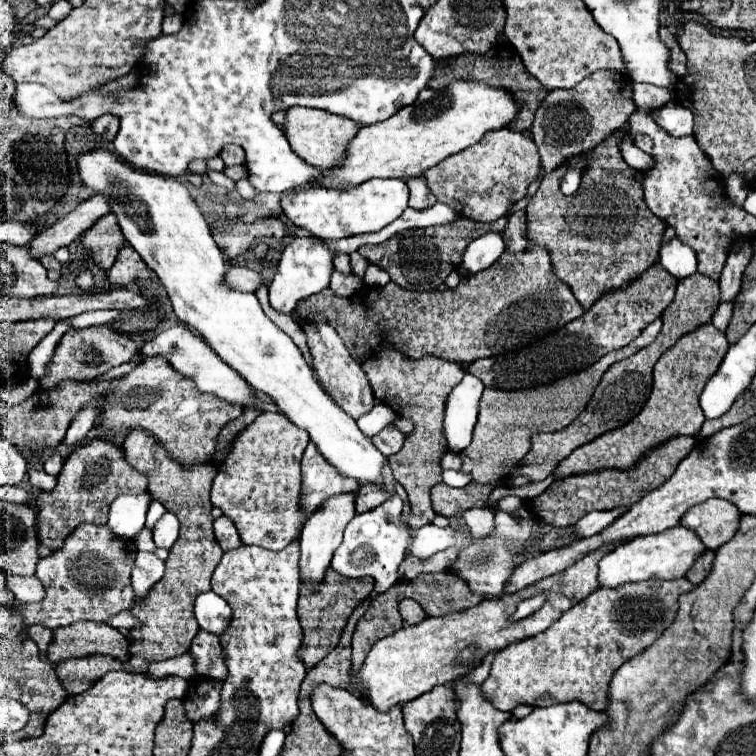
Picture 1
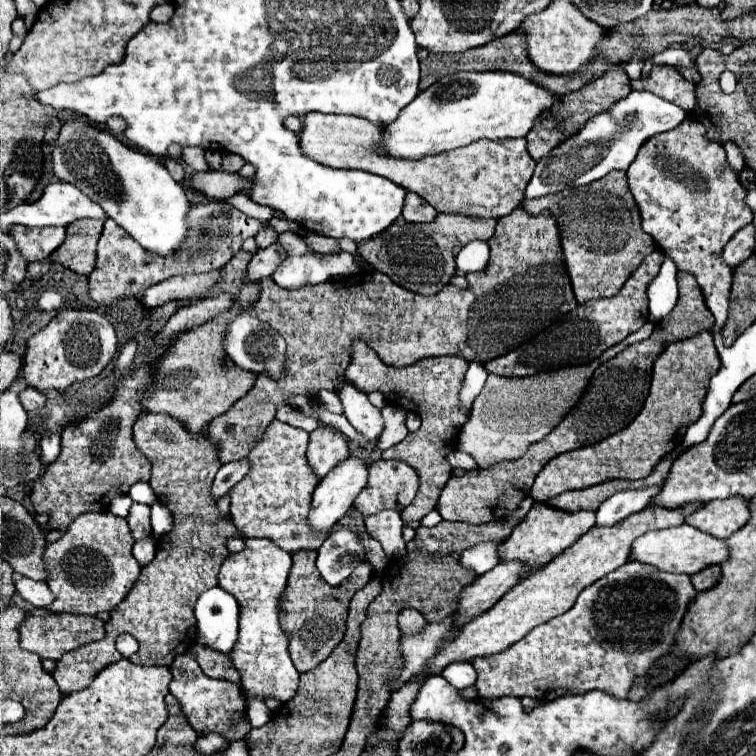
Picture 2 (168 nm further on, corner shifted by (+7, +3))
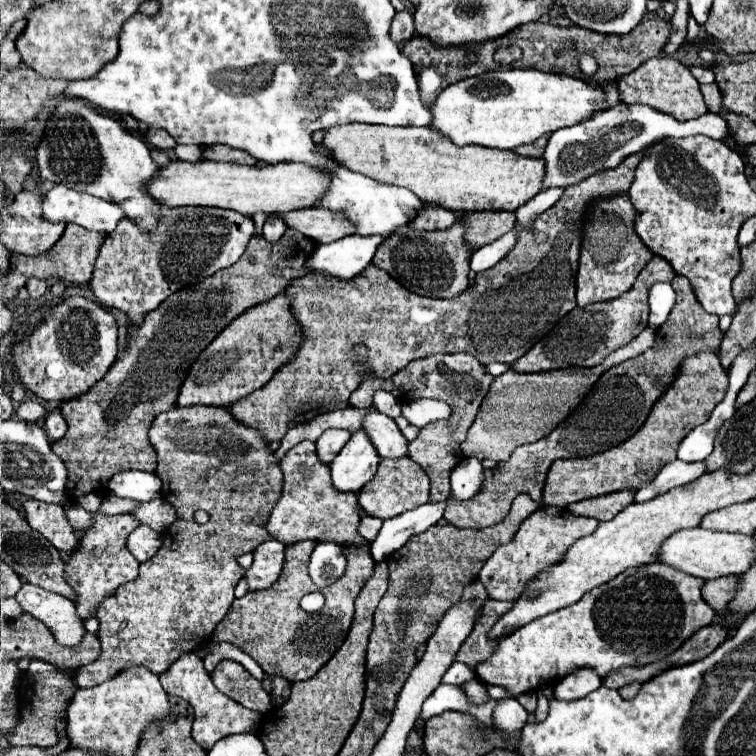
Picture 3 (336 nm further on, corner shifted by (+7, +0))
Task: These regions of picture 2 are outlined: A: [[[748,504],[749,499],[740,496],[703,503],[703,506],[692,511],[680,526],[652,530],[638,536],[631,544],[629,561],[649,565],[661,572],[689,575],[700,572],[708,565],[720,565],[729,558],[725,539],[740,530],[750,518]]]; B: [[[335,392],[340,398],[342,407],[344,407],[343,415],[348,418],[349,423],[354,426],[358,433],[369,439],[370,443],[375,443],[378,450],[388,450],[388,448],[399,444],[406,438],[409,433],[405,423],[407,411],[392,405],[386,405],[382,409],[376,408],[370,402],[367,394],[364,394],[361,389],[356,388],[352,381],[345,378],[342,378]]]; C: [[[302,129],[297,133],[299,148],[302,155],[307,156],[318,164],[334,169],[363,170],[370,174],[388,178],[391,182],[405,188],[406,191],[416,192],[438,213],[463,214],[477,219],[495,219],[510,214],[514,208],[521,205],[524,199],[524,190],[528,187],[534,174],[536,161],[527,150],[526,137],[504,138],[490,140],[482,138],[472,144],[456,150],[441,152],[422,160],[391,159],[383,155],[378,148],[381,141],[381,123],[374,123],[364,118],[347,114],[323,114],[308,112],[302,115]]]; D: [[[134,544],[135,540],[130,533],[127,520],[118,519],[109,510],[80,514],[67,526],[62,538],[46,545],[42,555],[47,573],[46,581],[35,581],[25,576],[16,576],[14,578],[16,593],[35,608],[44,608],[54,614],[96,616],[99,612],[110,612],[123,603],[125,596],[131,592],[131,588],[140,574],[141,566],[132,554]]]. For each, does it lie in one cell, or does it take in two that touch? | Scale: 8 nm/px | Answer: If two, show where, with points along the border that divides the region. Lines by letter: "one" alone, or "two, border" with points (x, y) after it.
A: two, border (684, 523), (704, 531), (724, 539)
B: two, border (381, 409), (380, 413), (383, 423), (375, 443)
C: one
D: two, border (46, 580), (46, 585), (53, 597), (46, 609)

